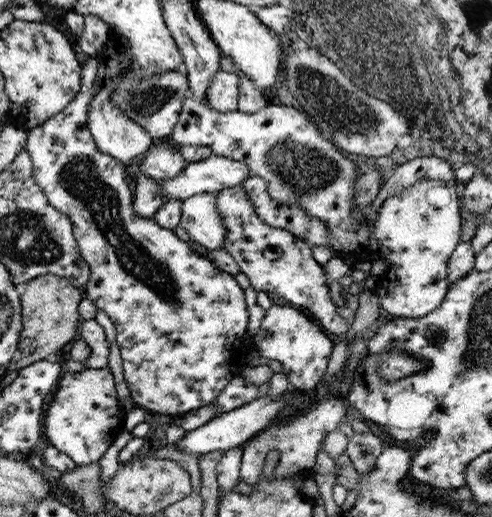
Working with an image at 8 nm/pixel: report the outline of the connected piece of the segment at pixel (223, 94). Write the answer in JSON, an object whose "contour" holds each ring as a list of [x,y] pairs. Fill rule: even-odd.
{"contour":[[[218,70],[218,74],[212,78],[210,88],[206,90],[206,105],[219,113],[239,110],[239,86],[239,74]]]}

